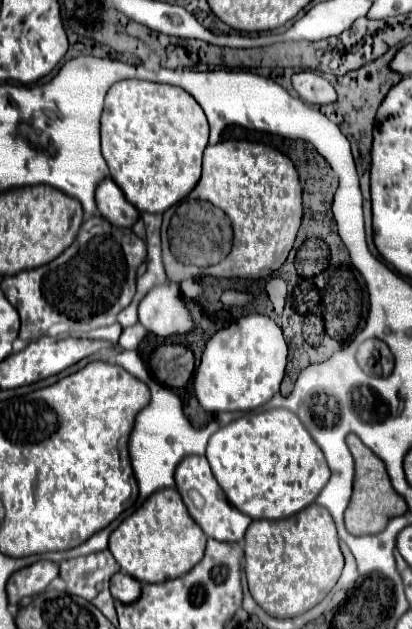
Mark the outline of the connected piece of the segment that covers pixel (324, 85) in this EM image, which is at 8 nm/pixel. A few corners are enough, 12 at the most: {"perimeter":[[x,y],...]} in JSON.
{"perimeter":[[318,73],[292,77],[296,93],[314,105],[336,101],[334,87]]}

